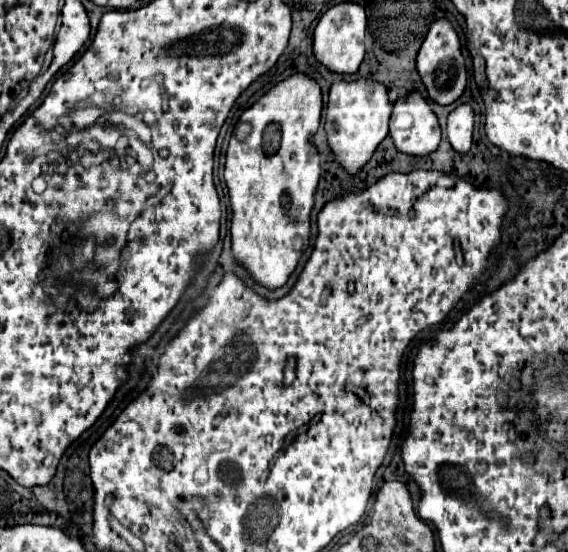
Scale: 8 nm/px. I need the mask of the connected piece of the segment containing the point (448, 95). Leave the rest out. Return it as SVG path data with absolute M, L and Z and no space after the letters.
M440 18L430 26L430 30L428 30L424 42L422 42L422 48L418 52L416 68L422 76L422 82L428 90L428 96L434 102L452 104L464 92L466 80L468 80L466 78L464 56L462 56L462 50L460 50L460 38L458 38L458 34L456 34L456 30L454 30L454 26L448 18Z

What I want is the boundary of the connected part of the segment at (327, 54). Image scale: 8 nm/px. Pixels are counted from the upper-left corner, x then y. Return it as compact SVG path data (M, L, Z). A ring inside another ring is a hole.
M358 2L334 4L324 12L316 30L314 30L314 54L316 58L338 74L354 74L364 60L364 34L368 18L364 8Z

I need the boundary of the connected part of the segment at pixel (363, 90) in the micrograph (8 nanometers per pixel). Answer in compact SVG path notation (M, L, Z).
M372 78L358 80L336 80L330 88L328 110L326 110L326 134L332 152L348 174L356 174L372 156L376 146L388 134L388 120L392 114L392 102L384 84Z

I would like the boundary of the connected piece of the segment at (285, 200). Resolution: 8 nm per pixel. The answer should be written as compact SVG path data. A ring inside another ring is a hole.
M294 72L290 78L278 82L274 88L270 88L260 100L256 100L250 108L246 108L240 116L240 122L250 122L252 132L246 140L232 140L228 144L226 152L226 168L224 168L224 180L230 194L230 206L232 206L232 224L230 224L230 236L232 236L232 252L236 262L248 268L248 272L264 286L278 288L284 286L288 276L294 272L302 250L308 246L310 236L310 210L314 204L314 190L320 180L320 158L318 150L312 142L320 118L322 118L322 90L318 82L302 72ZM268 122L278 122L282 126L282 146L276 154L266 154L262 150L262 132Z

